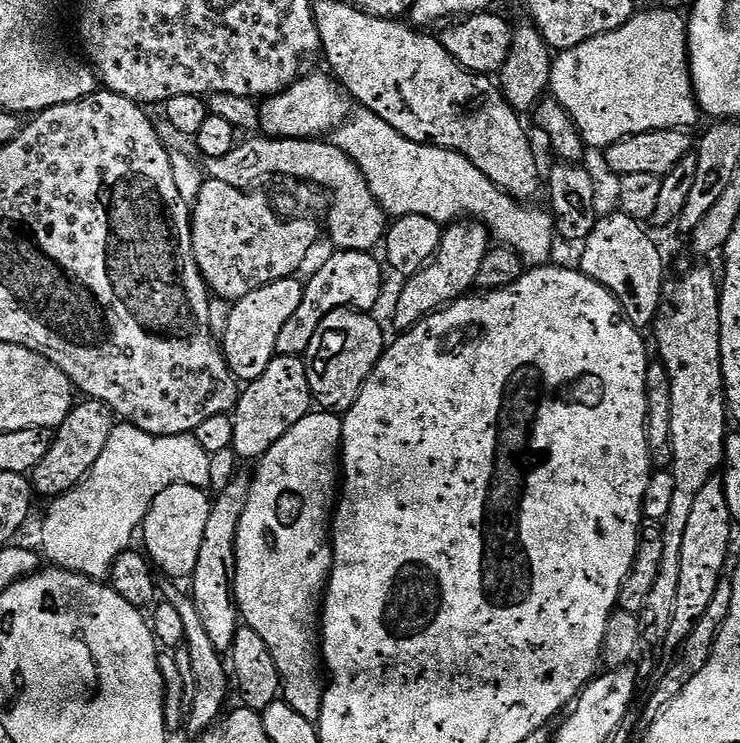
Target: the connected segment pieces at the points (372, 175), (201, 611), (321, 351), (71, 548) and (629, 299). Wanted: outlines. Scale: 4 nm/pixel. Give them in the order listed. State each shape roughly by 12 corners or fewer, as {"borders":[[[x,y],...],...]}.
{"borders":[[[368,108],[331,133],[389,217],[479,220],[528,266],[554,217]],[[250,480],[212,500],[190,595],[221,654],[242,627],[236,539]],[[367,312],[326,314],[302,359],[312,399],[348,412],[384,353]],[[117,423],[49,503],[47,563],[107,577],[154,497],[207,489],[195,435]],[[624,212],[601,215],[579,271],[641,330],[664,299],[664,256]]]}

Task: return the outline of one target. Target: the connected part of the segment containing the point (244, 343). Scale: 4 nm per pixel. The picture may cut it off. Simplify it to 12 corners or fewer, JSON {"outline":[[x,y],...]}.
{"outline":[[299,279],[235,301],[222,337],[237,381],[262,378],[302,302]]}

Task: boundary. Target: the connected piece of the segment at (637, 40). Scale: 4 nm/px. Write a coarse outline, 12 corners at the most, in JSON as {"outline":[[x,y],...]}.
{"outline":[[667,6],[568,48],[552,84],[586,142],[702,116]]}

